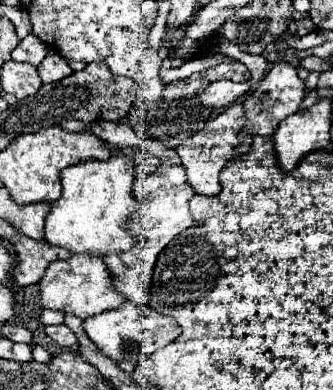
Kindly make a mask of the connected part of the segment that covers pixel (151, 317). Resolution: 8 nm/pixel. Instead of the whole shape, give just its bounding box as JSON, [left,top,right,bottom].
[83,302,181,362]

